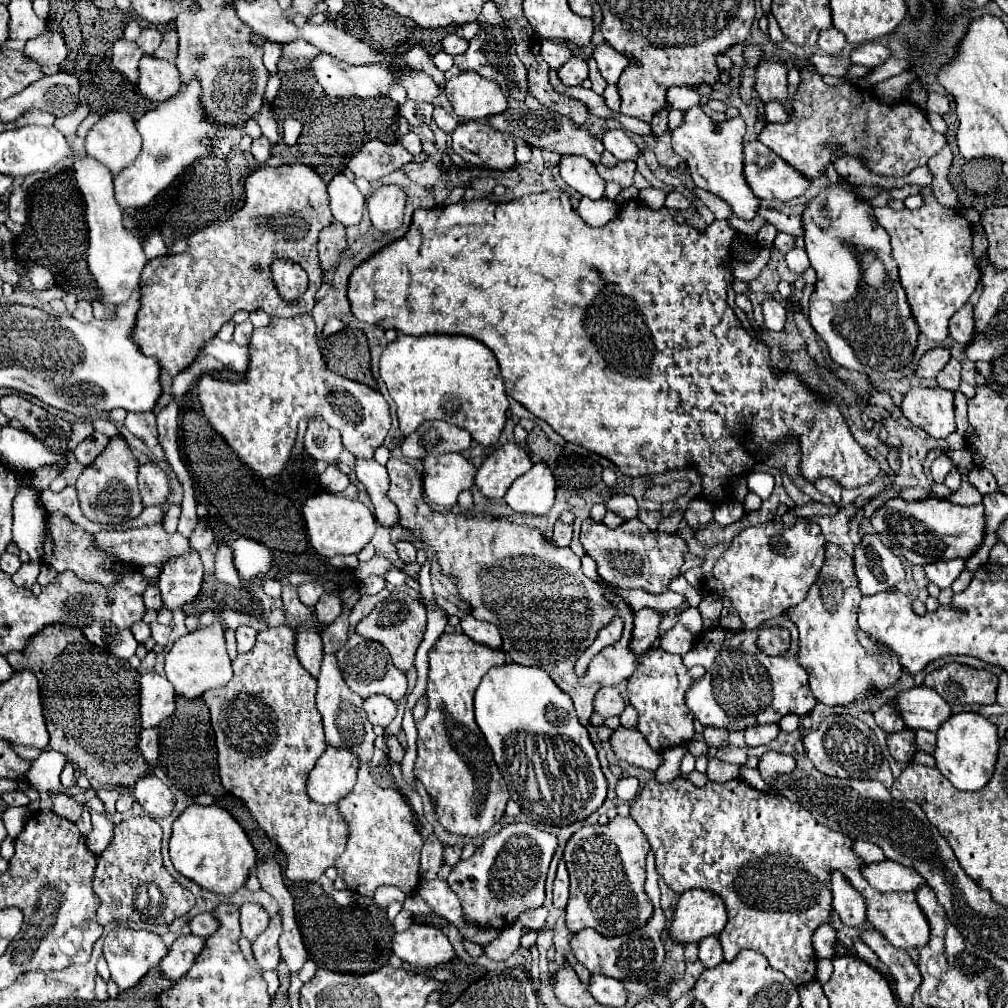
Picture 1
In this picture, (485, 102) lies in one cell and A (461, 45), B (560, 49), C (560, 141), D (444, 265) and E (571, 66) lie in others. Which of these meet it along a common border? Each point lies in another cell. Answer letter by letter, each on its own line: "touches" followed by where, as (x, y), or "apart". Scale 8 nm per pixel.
A: apart
B: apart
C: touches (501, 112)
D: apart
E: apart

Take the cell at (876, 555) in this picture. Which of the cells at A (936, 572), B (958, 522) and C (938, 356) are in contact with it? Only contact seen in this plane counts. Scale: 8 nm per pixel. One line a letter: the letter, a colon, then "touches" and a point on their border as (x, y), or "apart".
A: apart
B: touches (896, 553)
C: apart

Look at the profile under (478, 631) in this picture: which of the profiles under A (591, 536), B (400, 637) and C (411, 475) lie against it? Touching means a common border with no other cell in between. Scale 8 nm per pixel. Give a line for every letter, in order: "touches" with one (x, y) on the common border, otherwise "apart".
A: apart
B: apart
C: touches (489, 623)

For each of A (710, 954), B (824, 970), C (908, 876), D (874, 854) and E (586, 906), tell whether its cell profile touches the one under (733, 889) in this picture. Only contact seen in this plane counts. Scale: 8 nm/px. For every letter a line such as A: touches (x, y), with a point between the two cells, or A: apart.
A: touches (721, 947)
B: touches (815, 970)
C: touches (877, 889)
D: touches (857, 854)
E: touches (641, 830)

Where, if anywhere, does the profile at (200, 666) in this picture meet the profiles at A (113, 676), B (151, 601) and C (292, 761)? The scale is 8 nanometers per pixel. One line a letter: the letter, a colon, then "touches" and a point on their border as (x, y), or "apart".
A: apart
B: apart
C: touches (223, 684)

